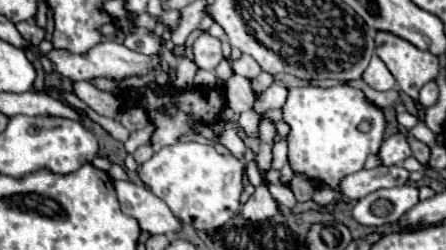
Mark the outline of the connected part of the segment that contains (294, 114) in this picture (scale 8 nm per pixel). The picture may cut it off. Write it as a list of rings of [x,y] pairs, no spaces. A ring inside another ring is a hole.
[[[290,87],[288,99],[282,107],[282,119],[290,125],[286,141],[292,171],[334,191],[338,191],[344,177],[364,169],[366,157],[380,151],[386,133],[384,111],[374,107],[368,97],[354,87]],[[364,119],[372,121],[368,133],[358,131],[358,125]]]

